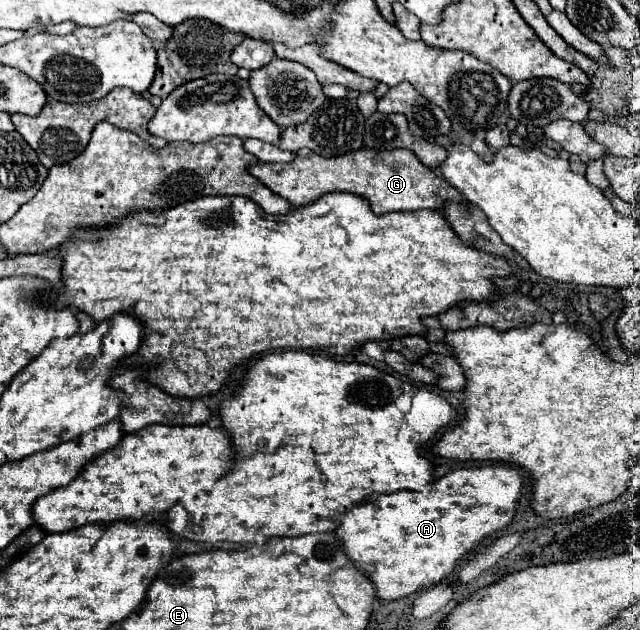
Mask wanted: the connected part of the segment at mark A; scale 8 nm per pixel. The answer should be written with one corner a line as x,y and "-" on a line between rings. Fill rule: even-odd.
484,464
462,468
438,478
436,484
430,484
430,490
398,490
394,494
378,496
374,502
364,502
352,508
340,518
340,528
336,530
336,534
342,540
348,558
352,558
358,568
364,568
370,574
372,582
376,584
378,598
396,600
436,586
452,574
452,570
466,554
476,550
476,546
492,538
496,532
508,528
514,520
522,490
524,476
512,466

